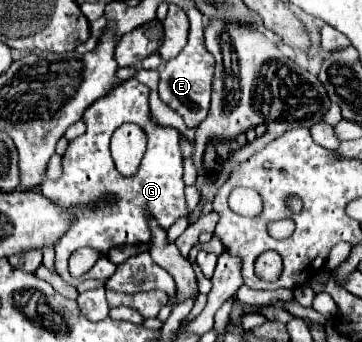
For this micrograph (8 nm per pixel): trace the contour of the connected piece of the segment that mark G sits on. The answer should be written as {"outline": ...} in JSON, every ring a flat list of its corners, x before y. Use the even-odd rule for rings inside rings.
{"outline":[[127,80,125,84,111,90,107,96,99,98,85,110,87,132,73,142,69,142,67,152,63,154,63,172,61,178,46,178,40,192,57,202,59,206,79,204,80,211,69,230,59,239,54,247,57,274,71,286,77,287,85,278,107,280,115,272,115,264,109,260,109,250,117,246,149,243,151,231,147,226,147,215,153,216,159,226,168,229,180,217,185,217,185,183,183,181,183,158,179,152,179,130,173,126,159,126,151,122,149,114,149,88,137,80],[133,122,143,128,147,134,147,150,141,158,137,174,123,176,111,158,109,140,113,132,125,124],[104,195,110,198,111,207,103,207],[87,206,90,206,87,209],[78,247,97,250,101,256,95,266,83,274,83,278,73,278,69,273,68,260]]}

